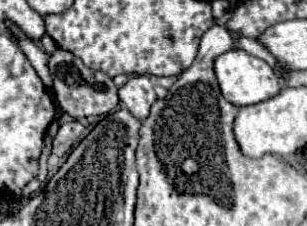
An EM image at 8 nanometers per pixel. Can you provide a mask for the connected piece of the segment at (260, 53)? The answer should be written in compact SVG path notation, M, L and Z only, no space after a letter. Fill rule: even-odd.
M238 36L236 42L238 42L238 44L240 44L248 54L254 54L254 56L266 60L272 68L276 66L276 62L274 62L276 58L274 58L274 56L272 56L272 54L270 54L270 52L268 52L260 42L258 42L258 40L252 40L252 38L246 38L246 36Z

